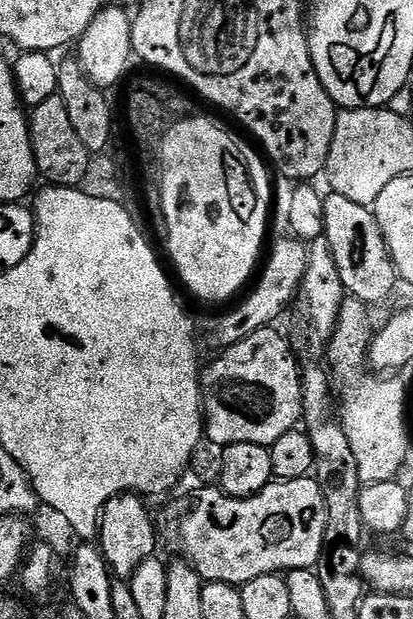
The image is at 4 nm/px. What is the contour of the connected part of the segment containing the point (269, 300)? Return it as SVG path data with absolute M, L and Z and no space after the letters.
M285 236L270 250L270 259L261 267L256 281L253 283L254 291L250 294L250 299L243 304L239 310L230 310L218 322L218 327L210 334L210 342L218 346L219 351L228 349L232 344L240 344L252 332L265 330L275 325L274 321L285 312L291 309L292 303L298 297L298 290L304 280L304 272L308 268L308 256L310 255L307 243L293 237Z

